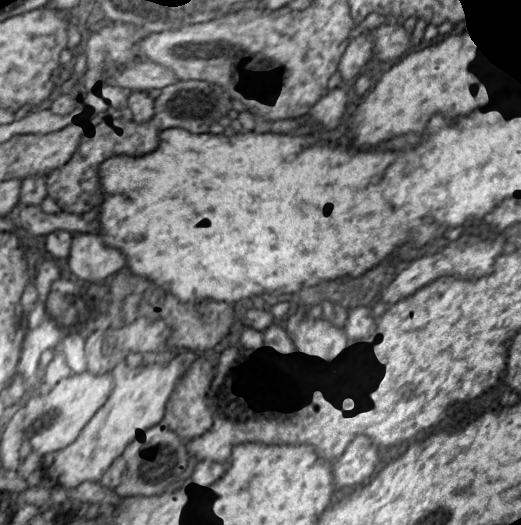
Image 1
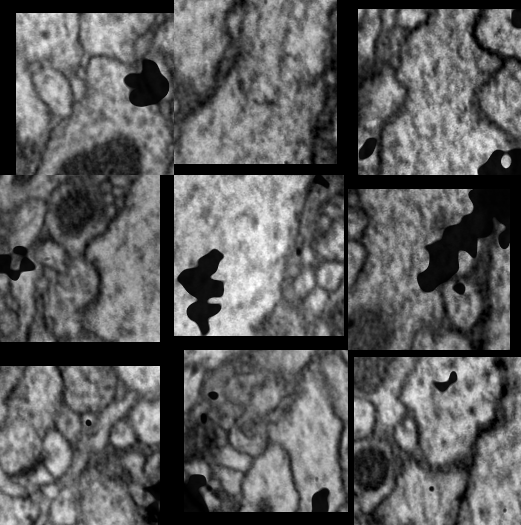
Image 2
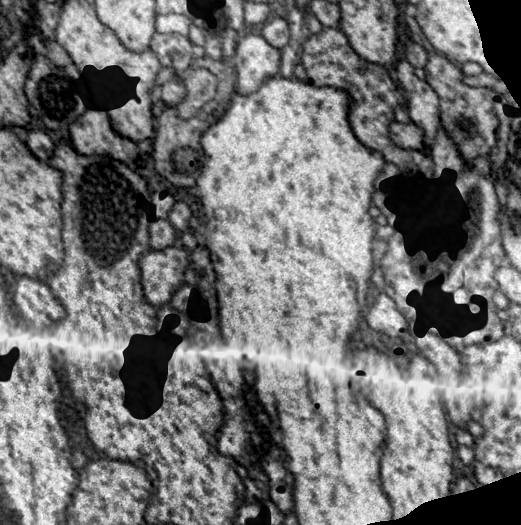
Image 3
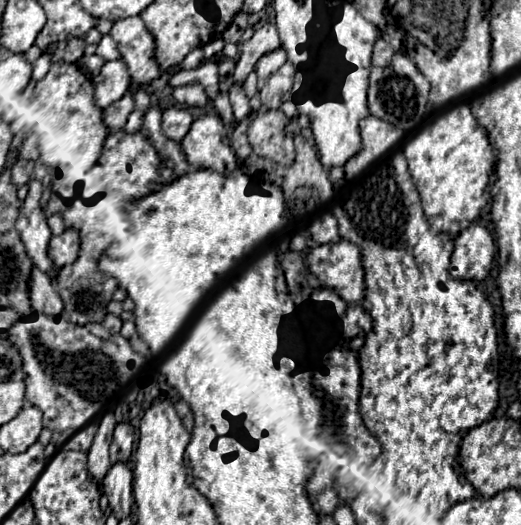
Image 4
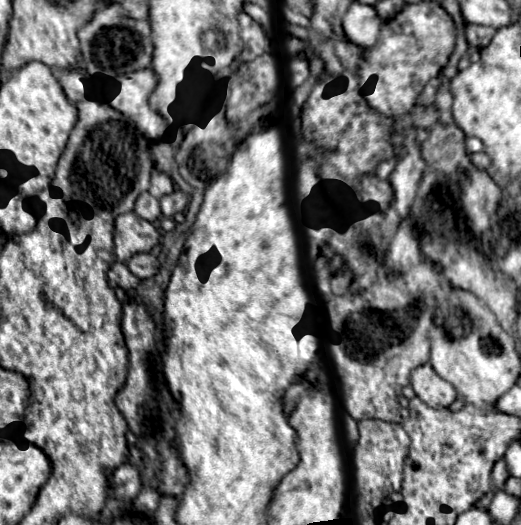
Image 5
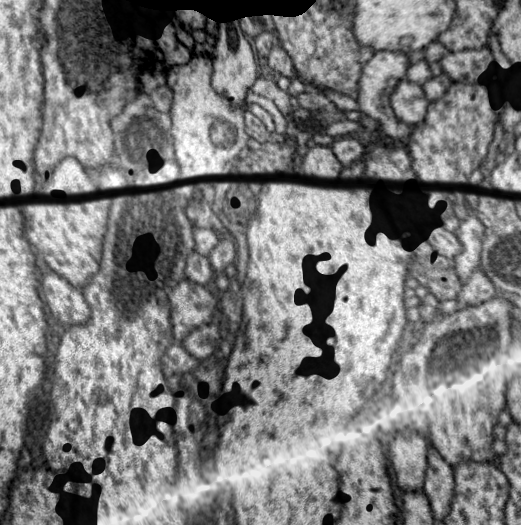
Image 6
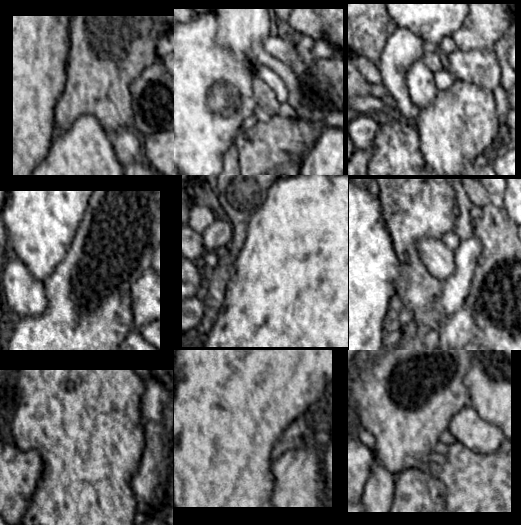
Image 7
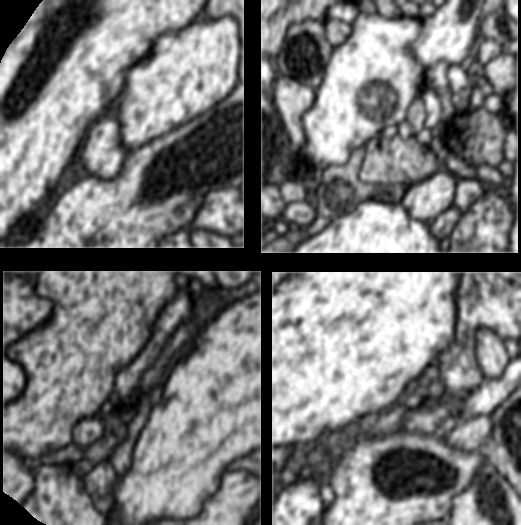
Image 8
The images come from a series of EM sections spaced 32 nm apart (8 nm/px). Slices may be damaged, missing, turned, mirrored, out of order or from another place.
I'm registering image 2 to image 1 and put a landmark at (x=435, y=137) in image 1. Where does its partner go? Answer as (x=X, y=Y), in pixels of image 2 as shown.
(x=244, y=31)

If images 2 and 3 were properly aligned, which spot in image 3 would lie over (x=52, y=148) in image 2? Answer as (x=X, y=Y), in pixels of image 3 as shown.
(x=496, y=236)

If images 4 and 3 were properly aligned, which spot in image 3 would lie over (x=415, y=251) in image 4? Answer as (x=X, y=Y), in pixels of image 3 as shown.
(x=87, y=283)

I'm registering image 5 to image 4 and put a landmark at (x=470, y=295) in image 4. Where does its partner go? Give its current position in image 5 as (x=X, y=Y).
(x=18, y=244)

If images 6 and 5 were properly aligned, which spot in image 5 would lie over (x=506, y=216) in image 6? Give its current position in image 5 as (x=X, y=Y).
(x=452, y=150)

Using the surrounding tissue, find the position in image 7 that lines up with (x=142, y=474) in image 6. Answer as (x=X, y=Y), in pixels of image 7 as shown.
(x=110, y=453)

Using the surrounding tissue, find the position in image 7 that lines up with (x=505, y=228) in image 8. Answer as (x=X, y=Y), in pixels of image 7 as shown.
(x=414, y=144)

